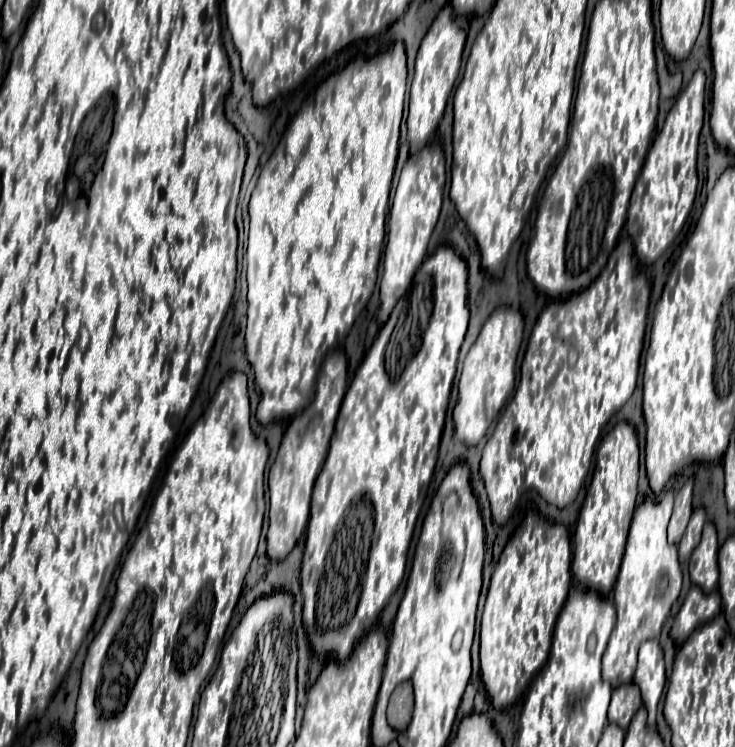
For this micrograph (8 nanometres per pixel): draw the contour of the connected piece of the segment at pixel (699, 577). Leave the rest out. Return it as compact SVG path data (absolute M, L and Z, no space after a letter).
M707 522L703 528L701 542L689 558L691 580L693 580L693 584L707 590L707 594L717 588L717 578L719 578L717 550L719 550L719 542L717 542L715 526L711 522Z

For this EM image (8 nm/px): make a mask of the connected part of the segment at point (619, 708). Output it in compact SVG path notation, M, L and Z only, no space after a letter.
M633 682L615 688L611 696L611 704L609 704L609 722L627 730L639 706L641 706L641 692Z

